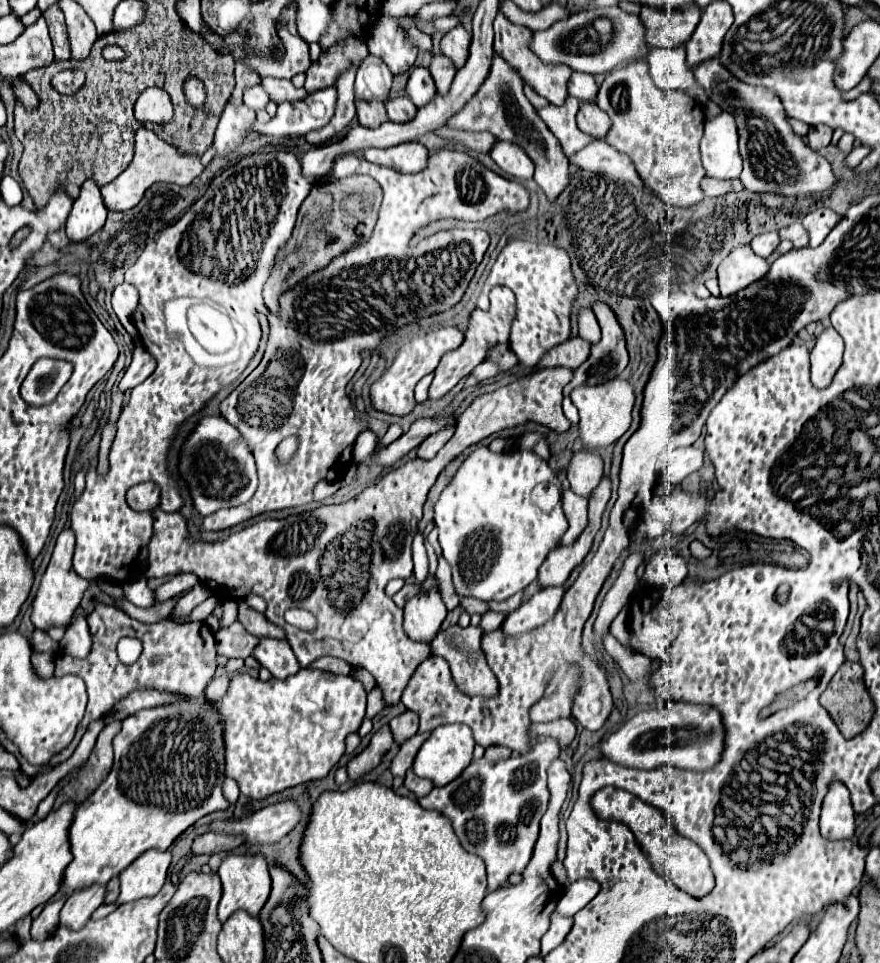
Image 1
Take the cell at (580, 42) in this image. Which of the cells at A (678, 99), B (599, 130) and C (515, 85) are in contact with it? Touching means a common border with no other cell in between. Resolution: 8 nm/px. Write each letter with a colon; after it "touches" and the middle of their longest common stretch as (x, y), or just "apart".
A: touches (624, 64)
B: apart
C: apart

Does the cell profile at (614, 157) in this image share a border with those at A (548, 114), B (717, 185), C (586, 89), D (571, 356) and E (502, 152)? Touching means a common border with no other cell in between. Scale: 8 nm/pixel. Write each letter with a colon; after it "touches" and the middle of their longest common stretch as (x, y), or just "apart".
A: touches (583, 147)
B: apart
C: apart
D: apart
E: apart

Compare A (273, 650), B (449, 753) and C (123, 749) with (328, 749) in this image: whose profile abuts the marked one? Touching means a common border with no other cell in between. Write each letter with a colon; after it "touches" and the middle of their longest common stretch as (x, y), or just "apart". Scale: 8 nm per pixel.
A: touches (286, 676)
B: apart
C: touches (221, 733)

